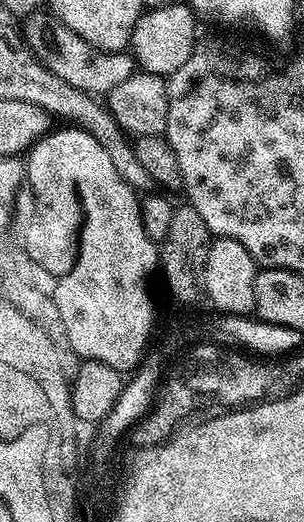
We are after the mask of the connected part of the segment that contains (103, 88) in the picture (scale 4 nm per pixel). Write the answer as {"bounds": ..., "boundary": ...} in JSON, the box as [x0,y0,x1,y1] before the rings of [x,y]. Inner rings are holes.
{"bounds":[27,20,135,95],"boundary":[[[60,20],[41,21],[38,25],[33,25],[27,32],[27,41],[34,53],[44,61],[47,68],[52,73],[59,75],[65,83],[71,83],[84,93],[94,95],[107,95],[119,87],[135,71],[135,58],[132,52],[122,51],[103,51],[96,49],[87,39],[83,39],[78,33],[68,29],[66,25],[61,24]]]}

